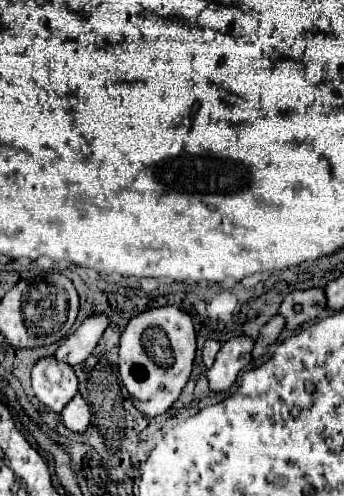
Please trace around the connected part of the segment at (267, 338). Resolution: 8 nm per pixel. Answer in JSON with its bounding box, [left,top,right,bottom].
[252,314,284,358]

